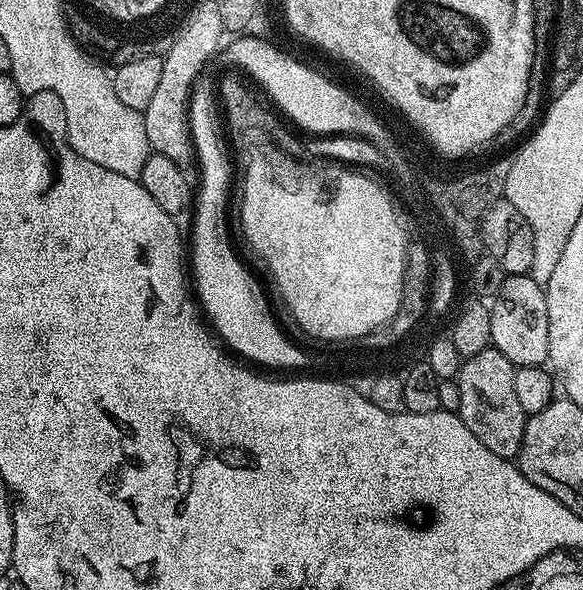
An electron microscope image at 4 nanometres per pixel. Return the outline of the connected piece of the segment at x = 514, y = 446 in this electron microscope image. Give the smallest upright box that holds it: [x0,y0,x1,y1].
[455,347,527,459]

